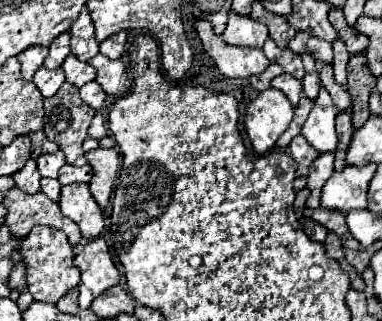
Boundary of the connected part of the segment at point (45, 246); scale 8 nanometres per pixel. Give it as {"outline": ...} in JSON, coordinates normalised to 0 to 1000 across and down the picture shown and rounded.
{"outline":[[[99,701],[84,713],[73,738],[58,745],[58,801],[73,826],[73,907],[94,938],[147,944],[162,919],[173,919],[183,900],[194,900],[209,882],[209,844],[194,832],[194,782],[178,763],[178,745],[168,726],[136,707]]]}

